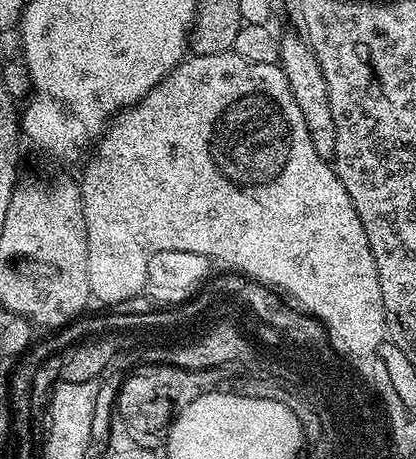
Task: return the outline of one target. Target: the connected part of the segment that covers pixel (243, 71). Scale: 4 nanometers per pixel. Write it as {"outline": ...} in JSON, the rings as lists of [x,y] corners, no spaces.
{"outline":[[[232,49],[207,55],[191,54],[183,59],[176,69],[172,69],[172,73],[168,73],[168,77],[164,77],[164,81],[153,87],[140,102],[132,104],[125,111],[119,111],[114,116],[112,122],[102,132],[102,137],[89,158],[85,160],[87,163],[82,171],[80,186],[88,241],[88,285],[91,296],[95,300],[99,299],[102,303],[122,303],[125,299],[132,298],[141,287],[147,286],[148,261],[151,260],[152,255],[161,250],[179,250],[202,254],[222,265],[238,263],[234,271],[238,272],[241,267],[246,267],[242,273],[245,278],[253,279],[254,282],[289,297],[294,303],[302,299],[298,307],[304,303],[306,308],[310,307],[306,314],[313,315],[326,328],[326,338],[339,356],[367,357],[375,354],[379,345],[387,338],[388,320],[382,304],[380,277],[376,273],[376,261],[372,257],[372,249],[368,245],[364,225],[352,205],[352,197],[348,197],[348,189],[344,189],[333,166],[323,155],[316,153],[316,149],[312,149],[312,137],[308,137],[308,125],[304,125],[300,105],[296,105],[296,97],[292,97],[288,77],[282,72],[278,63],[256,65],[256,61],[244,61],[244,57],[240,57]]]}

